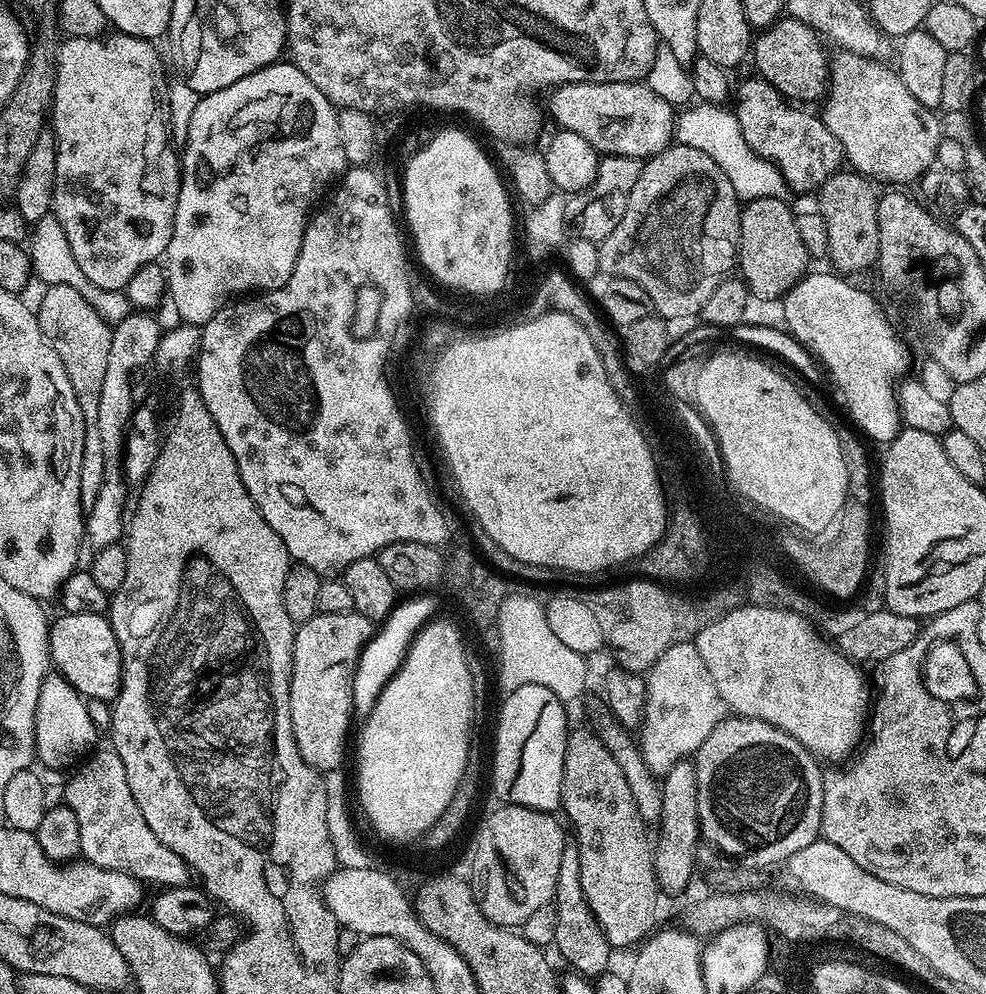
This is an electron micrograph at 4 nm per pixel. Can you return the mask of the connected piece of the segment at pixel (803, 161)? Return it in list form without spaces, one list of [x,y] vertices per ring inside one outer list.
[[[759,78],[744,80],[737,88],[735,85],[734,100],[737,100],[734,105],[736,121],[742,130],[742,138],[746,138],[746,146],[750,146],[754,154],[775,164],[793,193],[815,193],[826,178],[841,171],[845,163],[844,151],[838,138],[826,130],[819,115],[803,112],[800,109],[803,107],[789,102],[777,88]]]

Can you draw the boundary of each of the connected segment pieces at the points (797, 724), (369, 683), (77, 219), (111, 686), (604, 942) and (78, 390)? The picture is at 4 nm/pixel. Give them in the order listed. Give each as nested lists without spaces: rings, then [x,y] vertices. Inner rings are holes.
[[[744,604],[716,622],[710,622],[698,633],[694,643],[729,713],[770,722],[770,726],[793,736],[821,761],[844,762],[861,747],[866,736],[866,721],[870,716],[868,684],[856,669],[859,668],[857,661],[849,660],[839,647],[832,645],[831,648],[808,620],[811,619],[807,615],[790,609]]]
[[[427,592],[399,601],[387,619],[381,623],[381,626],[368,640],[367,646],[363,648],[363,652],[359,656],[352,683],[352,709],[357,717],[360,715],[360,718],[366,718],[372,712],[385,685],[392,680],[404,663],[408,648],[417,632],[439,613],[437,610],[440,602],[434,595],[436,594]]]
[[[103,34],[96,37],[69,36],[61,43],[60,53],[56,56],[56,81],[50,109],[50,131],[56,137],[56,177],[52,191],[52,210],[65,231],[70,242],[71,253],[78,262],[79,269],[104,290],[121,291],[127,289],[130,278],[142,270],[142,266],[155,264],[167,253],[168,243],[174,230],[174,214],[180,193],[180,164],[177,149],[173,148],[168,130],[170,106],[168,105],[168,86],[170,76],[164,73],[157,45],[150,40],[123,34]]]
[[[64,612],[55,617],[48,629],[48,654],[51,667],[64,676],[77,697],[112,702],[120,693],[122,654],[107,615]]]
[[[572,842],[565,843],[562,850],[554,907],[556,910],[555,951],[560,951],[561,958],[569,964],[567,967],[571,971],[578,972],[585,978],[597,978],[596,976],[602,975],[612,960],[614,949],[606,934],[602,934],[602,926],[598,926],[586,902],[586,894],[582,894],[582,870],[578,862],[578,850]]]
[[[50,285],[43,291],[40,305],[34,308],[36,320],[50,346],[54,346],[58,358],[62,358],[62,366],[66,366],[66,378],[70,378],[70,386],[74,386],[74,398],[78,398],[78,410],[82,410],[84,419],[84,445],[82,466],[78,466],[78,486],[80,504],[89,510],[98,501],[103,474],[106,472],[101,431],[98,430],[98,402],[101,401],[106,362],[109,361],[113,325],[100,317],[94,306],[71,286]]]

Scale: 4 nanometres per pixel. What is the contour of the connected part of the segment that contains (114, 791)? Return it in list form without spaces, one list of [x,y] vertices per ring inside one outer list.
[[[114,750],[107,751],[97,751],[95,754],[89,755],[75,769],[77,772],[69,778],[68,785],[64,788],[63,803],[74,812],[78,820],[81,835],[80,856],[94,866],[130,874],[135,880],[148,886],[156,884],[155,886],[165,888],[185,887],[189,883],[188,876],[190,877],[188,864],[182,862],[182,858],[178,858],[178,854],[174,854],[174,850],[170,850],[170,846],[162,846],[162,842],[158,842],[154,830],[150,830],[150,826],[146,826],[146,818],[142,818],[142,810],[138,810],[138,802],[134,802],[134,794],[130,794],[130,786],[126,786],[126,769],[122,767],[122,758],[118,758],[118,754]]]

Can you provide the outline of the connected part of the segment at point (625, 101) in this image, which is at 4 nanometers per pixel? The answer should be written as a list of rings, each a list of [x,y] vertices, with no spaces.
[[[578,82],[562,84],[547,93],[548,112],[557,129],[579,134],[605,156],[629,156],[645,161],[673,143],[677,113],[644,82]]]

